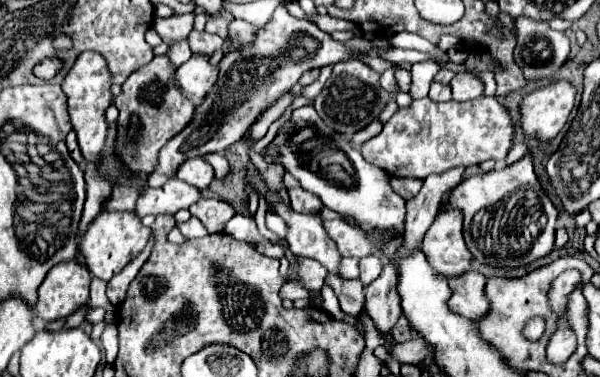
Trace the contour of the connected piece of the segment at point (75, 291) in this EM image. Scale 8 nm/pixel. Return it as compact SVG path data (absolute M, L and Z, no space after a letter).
M76 259L54 265L38 289L36 315L44 321L68 317L90 299L90 271Z

